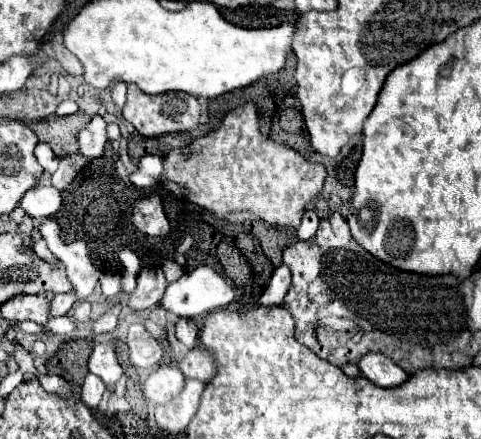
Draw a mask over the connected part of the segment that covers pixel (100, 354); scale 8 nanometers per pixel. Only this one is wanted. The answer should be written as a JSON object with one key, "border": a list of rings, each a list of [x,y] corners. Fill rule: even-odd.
{"border":[[[106,344],[94,346],[94,350],[90,354],[90,360],[88,360],[88,370],[92,374],[100,376],[106,386],[114,386],[120,380],[120,376],[124,374],[122,366],[118,364],[114,348],[110,348]]]}

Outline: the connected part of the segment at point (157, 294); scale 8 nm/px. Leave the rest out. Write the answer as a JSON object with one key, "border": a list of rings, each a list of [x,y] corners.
{"border":[[[144,268],[138,276],[136,290],[128,296],[128,308],[140,312],[158,304],[168,282],[160,268]]]}

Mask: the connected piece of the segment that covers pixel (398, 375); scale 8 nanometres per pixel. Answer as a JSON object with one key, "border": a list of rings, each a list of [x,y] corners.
{"border":[[[370,352],[366,356],[362,356],[362,360],[358,362],[360,372],[374,384],[382,386],[382,388],[390,388],[390,386],[400,386],[408,374],[394,364],[390,358],[386,358],[384,354],[378,352]]]}

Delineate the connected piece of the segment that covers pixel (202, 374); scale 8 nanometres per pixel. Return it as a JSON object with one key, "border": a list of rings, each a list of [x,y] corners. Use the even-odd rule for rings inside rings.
{"border":[[[192,348],[186,358],[178,362],[178,368],[186,378],[196,378],[206,384],[214,376],[214,358],[210,358],[210,354],[206,354],[202,348]]]}

